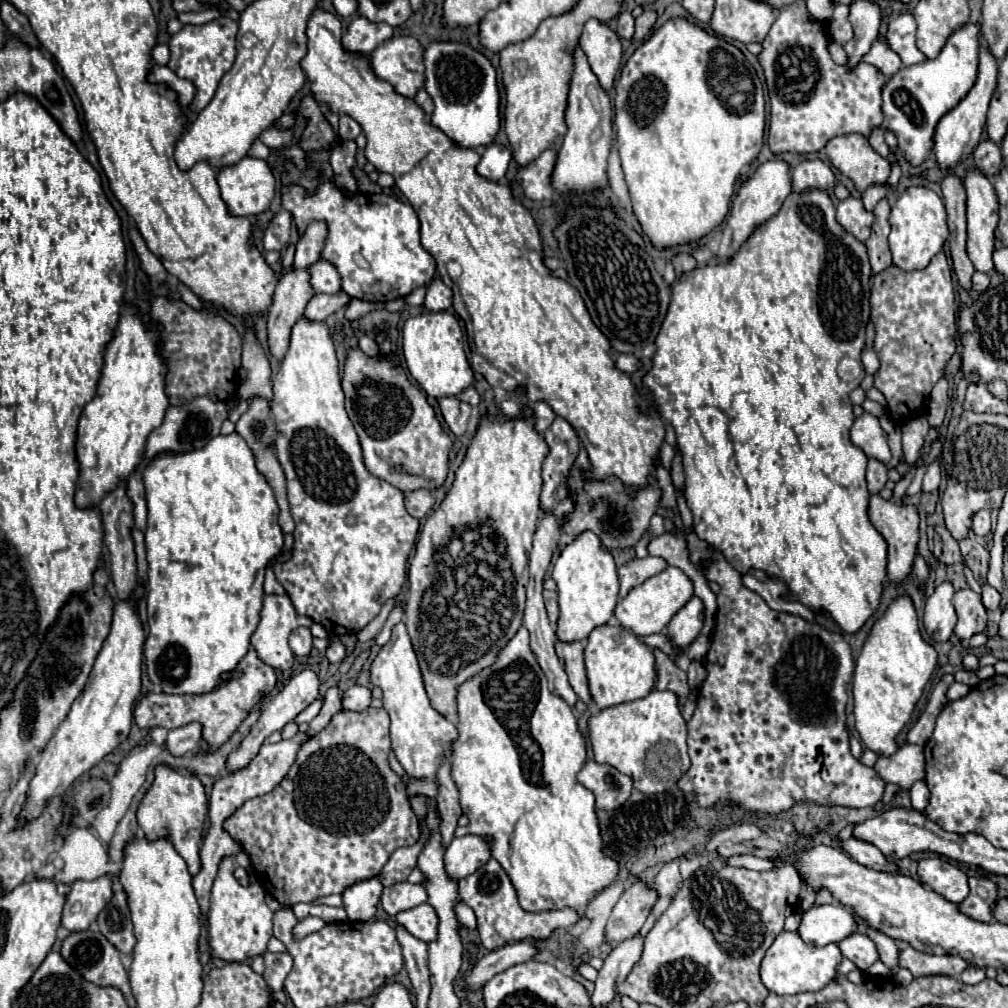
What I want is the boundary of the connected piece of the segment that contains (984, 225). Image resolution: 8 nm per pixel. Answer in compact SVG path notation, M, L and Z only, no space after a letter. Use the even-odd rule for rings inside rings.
M968 169L964 177L964 189L966 189L966 217L968 217L968 241L966 251L970 261L976 269L982 273L992 271L992 253L994 253L994 229L998 221L998 201L996 191L992 189L992 181L980 171L980 169Z

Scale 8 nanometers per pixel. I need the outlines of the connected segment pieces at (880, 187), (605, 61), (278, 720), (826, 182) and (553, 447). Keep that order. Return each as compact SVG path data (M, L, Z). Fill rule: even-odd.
M874 183L874 185L870 185L870 187L864 191L864 197L862 197L864 207L866 207L866 209L874 209L874 205L876 205L880 199L884 199L886 195L888 195L888 185L886 185L886 183Z
M590 19L582 27L580 47L588 55L588 63L600 85L610 91L622 59L622 45L618 35L606 23Z
M304 669L302 673L294 675L294 677L286 683L286 687L284 687L276 697L272 697L272 699L264 705L258 723L250 729L248 737L240 743L240 747L230 753L230 757L228 757L228 771L232 773L232 769L242 769L244 765L248 765L248 761L258 753L258 749L260 749L260 745L262 745L262 741L264 741L266 737L270 737L274 731L280 731L286 723L290 723L300 711L304 711L304 709L306 709L312 701L316 701L318 697L320 697L320 679L318 679L318 675L316 675L314 671Z
M806 159L800 161L792 171L792 189L804 191L808 187L816 189L830 189L836 183L832 169L820 159Z
M562 417L554 419L554 423L546 429L544 439L550 447L550 453L544 457L544 463L542 463L542 481L544 483L542 483L542 495L540 495L540 511L552 513L556 519L562 519L566 513L570 513L574 509L574 499L572 499L572 491L568 487L568 477L570 477L570 471L578 457L580 441L578 441L572 425Z

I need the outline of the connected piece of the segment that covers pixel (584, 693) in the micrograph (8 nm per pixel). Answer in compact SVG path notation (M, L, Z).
M556 639L554 647L556 647L556 655L564 663L572 689L584 703L590 703L592 699L590 699L588 679L586 679L586 669L584 669L584 643L580 643L580 641L566 643L566 641Z

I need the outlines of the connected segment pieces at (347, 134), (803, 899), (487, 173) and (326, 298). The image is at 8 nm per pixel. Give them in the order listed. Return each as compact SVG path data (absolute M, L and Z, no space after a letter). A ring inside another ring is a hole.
M340 115L338 135L340 135L342 141L346 141L346 139L356 139L360 133L362 133L362 129L360 129L360 125L358 125L352 117L348 117L348 115Z
M802 881L802 895L800 895L800 909L802 909L802 911L810 909L810 905L812 905L812 901L814 901L814 897L816 897L816 889L808 889L808 885L804 885L804 881Z
M492 143L486 147L476 171L478 171L478 175L482 175L488 181L498 181L506 175L510 159L512 159L512 153L506 147Z
M346 293L336 295L312 295L312 299L306 305L304 315L314 321L324 321L328 315L332 315L336 309L350 303L350 297Z

